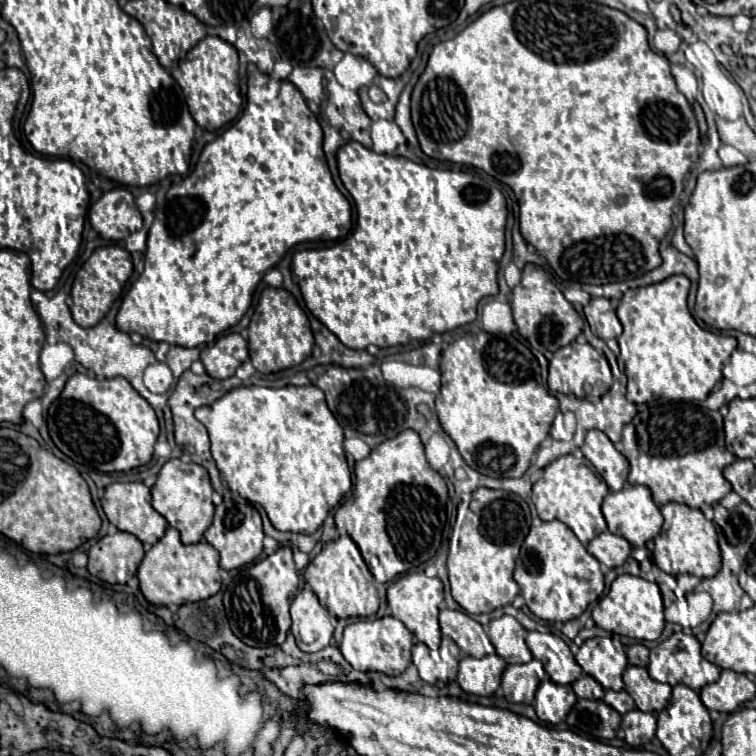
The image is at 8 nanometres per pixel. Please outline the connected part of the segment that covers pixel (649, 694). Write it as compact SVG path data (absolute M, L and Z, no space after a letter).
M629 665L623 673L625 691L633 697L637 709L647 713L659 713L671 699L671 685L657 683L649 677L645 667Z

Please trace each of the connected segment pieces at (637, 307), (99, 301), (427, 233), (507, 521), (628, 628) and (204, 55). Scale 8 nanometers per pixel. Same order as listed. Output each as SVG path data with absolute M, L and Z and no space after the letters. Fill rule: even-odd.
M673 275L655 285L629 289L621 297L619 307L617 307L617 317L623 327L623 332L621 339L617 339L620 349L618 361L624 361L622 366L627 375L627 399L631 403L647 403L655 397L703 401L703 399L707 399L711 389L717 385L717 381L723 379L721 369L727 363L727 355L731 355L735 351L737 341L733 337L715 335L697 325L697 321L691 317L689 307L687 307L689 287L691 287L691 283L689 283L689 279L685 279L685 275Z
M105 245L93 251L93 255L83 263L83 267L77 271L75 281L73 281L73 289L71 289L71 297L73 297L73 321L81 327L93 327L97 325L107 311L111 309L111 305L115 303L115 299L121 295L127 279L133 273L133 263L131 263L131 255L119 247L119 245Z
M349 141L347 145L343 145L339 149L337 163L339 163L339 177L341 177L345 189L351 193L355 207L357 207L357 227L351 233L351 237L341 239L330 247L303 249L303 251L297 251L293 255L293 273L299 279L297 283L301 287L307 309L331 333L335 333L343 345L347 345L351 349L367 349L369 345L393 347L393 345L405 345L413 339L425 341L425 339L431 339L435 333L445 333L445 331L451 331L459 325L471 323L477 315L479 301L483 297L499 293L497 269L499 269L499 261L501 261L503 251L505 251L505 223L507 223L507 205L505 205L503 193L477 175L471 175L471 173L465 173L462 170L431 169L427 165L413 163L413 161L399 157L399 155L381 155L381 153L375 153L373 149L363 147L357 141Z
M479 487L473 491L468 505L459 504L449 540L447 570L453 599L469 615L491 613L493 609L509 605L519 595L513 569L529 527L529 505L509 491Z
M619 575L613 583L609 593L597 601L591 613L593 621L611 633L627 635L633 639L659 639L665 619L663 619L663 599L657 583L649 583L643 577L633 575Z
M213 35L197 43L197 47L193 47L185 55L185 59L177 63L175 69L171 69L171 75L181 85L187 97L189 111L201 129L205 131L221 129L223 125L234 121L241 113L243 98L240 93L237 71L239 71L237 49L231 43L223 41L221 37L213 37ZM233 75L235 75L235 83L233 83Z

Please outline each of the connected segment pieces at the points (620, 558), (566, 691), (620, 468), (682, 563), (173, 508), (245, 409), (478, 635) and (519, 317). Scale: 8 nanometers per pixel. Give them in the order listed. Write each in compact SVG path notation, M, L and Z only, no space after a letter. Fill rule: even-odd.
M603 531L601 535L597 535L589 545L587 545L587 551L599 559L599 563L603 563L605 567L609 569L615 569L615 567L621 567L629 553L631 553L631 545L629 541L625 541L623 537L619 535L613 535L611 531Z
M545 681L537 689L535 711L541 721L559 725L561 721L565 721L575 701L577 701L577 695L573 695L571 685L559 685L553 681Z
M591 429L585 437L585 443L581 445L581 451L605 479L611 491L619 491L625 485L629 475L629 461L613 447L603 431Z
M665 503L661 505L661 513L665 517L665 523L655 539L653 549L653 559L657 567L669 575L689 573L699 579L717 575L721 569L721 549L717 543L717 529L713 521L705 519L699 509L681 503Z
M169 459L159 471L159 479L151 489L151 495L151 505L155 511L159 511L167 523L181 533L181 541L185 545L199 543L203 539L203 533L213 521L213 487L205 467L197 463L183 463L181 459Z
M287 385L287 387L281 387L281 389L271 389L271 387L237 387L237 389L231 389L229 393L225 393L215 403L205 405L205 407L199 407L195 411L195 417L209 431L213 459L215 459L215 463L217 463L223 479L227 481L229 489L231 491L237 491L243 499L247 499L251 503L259 503L267 511L267 517L271 519L273 527L279 529L279 531L297 531L297 533L305 533L305 535L315 533L323 525L323 521L329 515L329 511L351 489L351 471L349 471L349 465L347 465L347 459L345 459L345 451L343 451L343 429L337 423L337 419L333 417L333 413L329 411L327 401L325 401L325 393L319 387L315 387L315 385L305 385L305 387Z
M441 609L439 625L441 625L441 633L451 637L465 655L483 657L483 655L495 653L495 647L491 645L481 623L471 619L467 613L453 611L453 609Z
M527 263L523 267L521 283L513 287L511 307L519 335L525 337L541 353L555 353L557 349L575 341L575 337L583 331L583 319L579 317L579 313L563 297L559 287L545 275L545 271L533 263Z

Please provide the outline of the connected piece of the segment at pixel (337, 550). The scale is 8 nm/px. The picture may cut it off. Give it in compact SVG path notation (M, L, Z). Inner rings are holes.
M343 535L335 541L323 545L321 553L307 565L305 581L311 585L313 593L317 595L319 603L335 617L349 619L349 617L375 617L379 609L377 589L373 585L373 575L369 573L357 545L349 535Z

